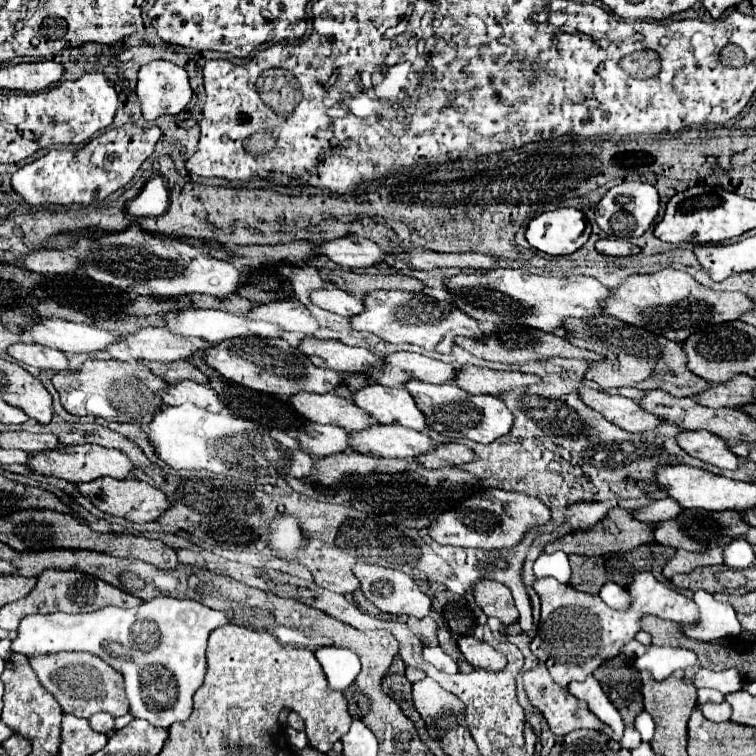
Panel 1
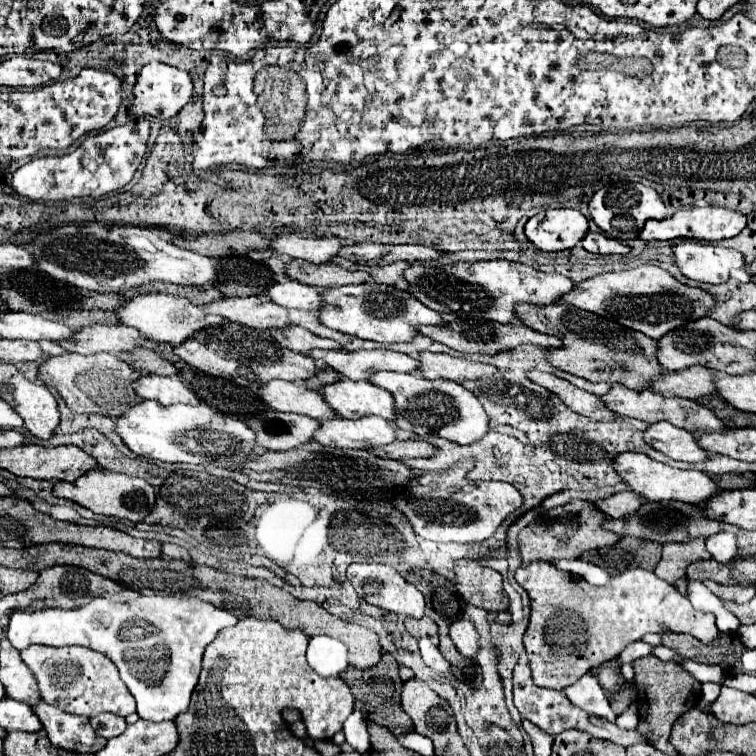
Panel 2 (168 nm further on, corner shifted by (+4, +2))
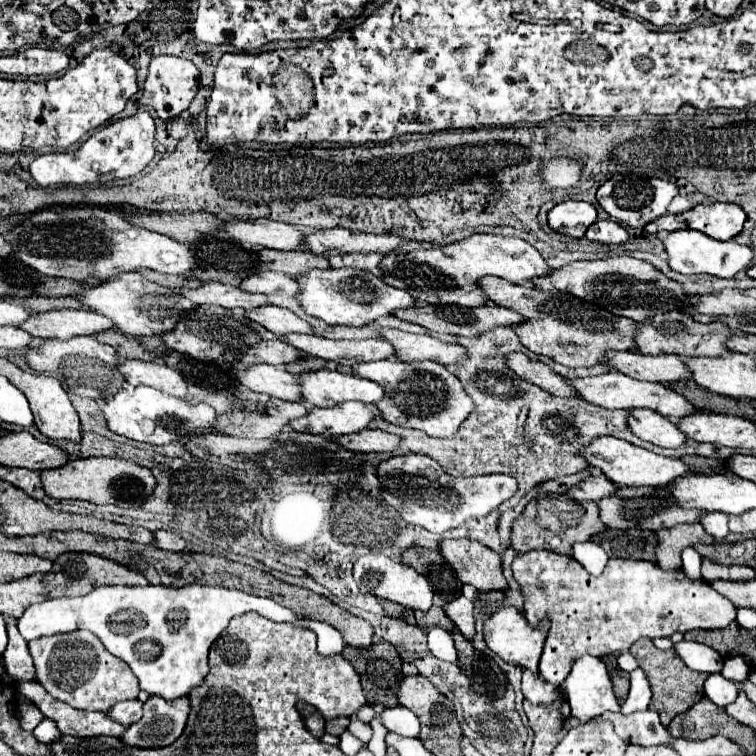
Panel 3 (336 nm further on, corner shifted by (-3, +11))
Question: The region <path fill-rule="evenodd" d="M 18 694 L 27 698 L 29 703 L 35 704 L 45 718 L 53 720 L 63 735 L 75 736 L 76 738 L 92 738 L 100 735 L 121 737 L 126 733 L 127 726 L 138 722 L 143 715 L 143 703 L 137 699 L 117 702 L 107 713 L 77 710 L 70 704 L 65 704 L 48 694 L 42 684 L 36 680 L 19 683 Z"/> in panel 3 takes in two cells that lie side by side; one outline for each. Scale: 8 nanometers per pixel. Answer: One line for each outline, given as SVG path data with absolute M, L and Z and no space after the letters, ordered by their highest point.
M36 680L19 683L18 694L35 704L45 718L53 720L63 735L92 738L100 735L121 737L126 733L127 727L112 720L108 713L77 710L48 694Z
M137 699L120 701L107 713L112 720L123 724L124 727L131 726L142 718L143 703Z

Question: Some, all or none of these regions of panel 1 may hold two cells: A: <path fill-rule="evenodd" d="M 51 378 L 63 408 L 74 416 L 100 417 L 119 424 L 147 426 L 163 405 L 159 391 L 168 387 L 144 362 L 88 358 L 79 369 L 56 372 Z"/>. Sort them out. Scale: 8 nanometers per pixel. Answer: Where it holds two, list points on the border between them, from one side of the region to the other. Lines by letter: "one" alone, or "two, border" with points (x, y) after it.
A: one

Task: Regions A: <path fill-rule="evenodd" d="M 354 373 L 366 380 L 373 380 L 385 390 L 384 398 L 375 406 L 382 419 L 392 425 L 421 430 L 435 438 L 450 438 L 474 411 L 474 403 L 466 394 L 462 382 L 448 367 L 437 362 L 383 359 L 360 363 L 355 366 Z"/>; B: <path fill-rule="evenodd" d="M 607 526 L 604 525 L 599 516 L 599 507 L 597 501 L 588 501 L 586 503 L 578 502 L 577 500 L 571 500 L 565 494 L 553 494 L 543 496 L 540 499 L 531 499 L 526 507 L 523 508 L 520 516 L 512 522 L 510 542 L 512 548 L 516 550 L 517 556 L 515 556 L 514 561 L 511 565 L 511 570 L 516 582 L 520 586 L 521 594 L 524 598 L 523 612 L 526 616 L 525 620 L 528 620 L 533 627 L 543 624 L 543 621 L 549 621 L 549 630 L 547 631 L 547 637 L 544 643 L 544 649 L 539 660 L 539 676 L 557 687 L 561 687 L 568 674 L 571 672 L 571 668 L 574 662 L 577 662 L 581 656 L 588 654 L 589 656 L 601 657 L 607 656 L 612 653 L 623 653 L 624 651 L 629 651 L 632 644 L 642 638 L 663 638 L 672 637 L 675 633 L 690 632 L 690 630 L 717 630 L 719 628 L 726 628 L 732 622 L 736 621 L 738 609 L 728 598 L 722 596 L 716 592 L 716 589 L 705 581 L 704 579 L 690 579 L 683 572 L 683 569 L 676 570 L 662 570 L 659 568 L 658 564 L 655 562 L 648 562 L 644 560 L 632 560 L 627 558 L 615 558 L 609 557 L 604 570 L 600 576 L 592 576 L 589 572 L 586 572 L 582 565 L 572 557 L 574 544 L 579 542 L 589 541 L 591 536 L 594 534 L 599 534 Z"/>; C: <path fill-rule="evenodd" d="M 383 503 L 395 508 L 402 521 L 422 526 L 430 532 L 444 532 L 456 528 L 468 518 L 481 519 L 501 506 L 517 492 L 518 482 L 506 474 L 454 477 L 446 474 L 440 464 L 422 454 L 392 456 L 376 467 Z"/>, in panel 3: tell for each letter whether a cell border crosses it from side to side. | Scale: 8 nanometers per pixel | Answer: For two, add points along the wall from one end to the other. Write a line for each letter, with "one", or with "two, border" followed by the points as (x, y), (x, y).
A: one
B: two, border (517, 553), (524, 553), (531, 549), (547, 549), (571, 556)
C: one

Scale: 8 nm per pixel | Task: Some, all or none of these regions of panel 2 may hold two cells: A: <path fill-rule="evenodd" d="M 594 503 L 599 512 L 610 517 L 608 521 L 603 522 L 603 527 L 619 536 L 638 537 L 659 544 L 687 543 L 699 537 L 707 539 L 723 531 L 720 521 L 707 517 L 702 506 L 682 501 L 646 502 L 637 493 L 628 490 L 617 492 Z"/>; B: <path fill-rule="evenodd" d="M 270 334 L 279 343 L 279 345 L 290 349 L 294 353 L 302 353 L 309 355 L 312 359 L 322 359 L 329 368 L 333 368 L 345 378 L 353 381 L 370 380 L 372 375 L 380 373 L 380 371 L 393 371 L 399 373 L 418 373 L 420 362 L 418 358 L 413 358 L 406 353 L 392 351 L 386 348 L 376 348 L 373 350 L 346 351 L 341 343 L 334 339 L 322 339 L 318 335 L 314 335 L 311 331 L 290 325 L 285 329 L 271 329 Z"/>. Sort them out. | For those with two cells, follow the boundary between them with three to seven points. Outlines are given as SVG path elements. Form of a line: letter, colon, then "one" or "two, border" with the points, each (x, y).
A: two, border (646, 502), (628, 516), (610, 518)
B: two, border (343, 350), (315, 348), (308, 354)

